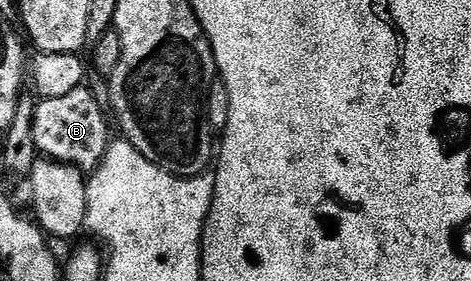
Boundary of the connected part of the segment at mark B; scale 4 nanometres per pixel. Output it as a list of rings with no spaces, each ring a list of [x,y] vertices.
[[[89,88],[67,92],[65,96],[43,98],[43,102],[39,101],[34,108],[32,136],[39,155],[43,159],[51,158],[54,162],[39,160],[30,169],[28,181],[30,206],[34,209],[32,218],[43,234],[51,239],[74,238],[78,233],[83,233],[86,224],[87,175],[78,170],[95,170],[102,163],[104,152],[110,147],[112,135],[106,123],[107,111]]]

